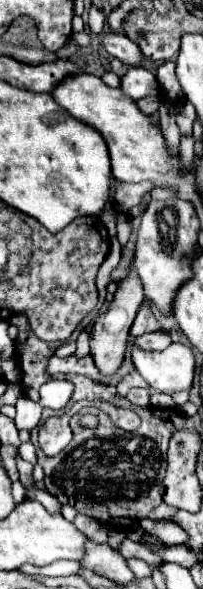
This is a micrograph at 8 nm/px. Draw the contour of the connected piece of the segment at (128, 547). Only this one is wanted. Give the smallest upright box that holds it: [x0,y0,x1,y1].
[119,540,163,566]

